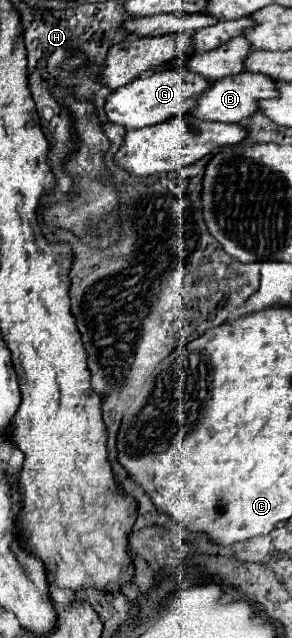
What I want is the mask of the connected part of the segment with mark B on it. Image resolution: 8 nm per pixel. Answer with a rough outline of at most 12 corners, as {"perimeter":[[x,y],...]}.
{"perimeter":[[242,72],[214,80],[190,116],[242,122],[274,98],[272,78]]}

